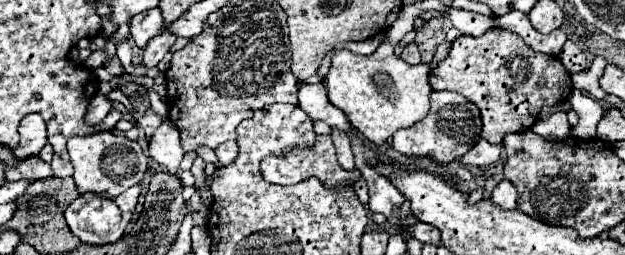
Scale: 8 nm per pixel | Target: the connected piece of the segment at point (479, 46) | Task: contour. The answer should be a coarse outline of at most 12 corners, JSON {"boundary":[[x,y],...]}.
{"boundary":[[492,28],[460,36],[434,90],[480,108],[482,138],[526,132],[570,98],[556,56]]}

